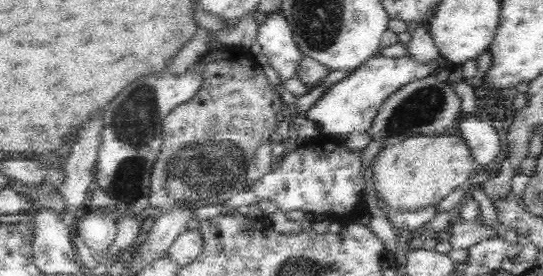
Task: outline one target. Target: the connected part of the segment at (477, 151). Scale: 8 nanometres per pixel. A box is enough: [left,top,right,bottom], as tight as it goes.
[458,117,506,168]

